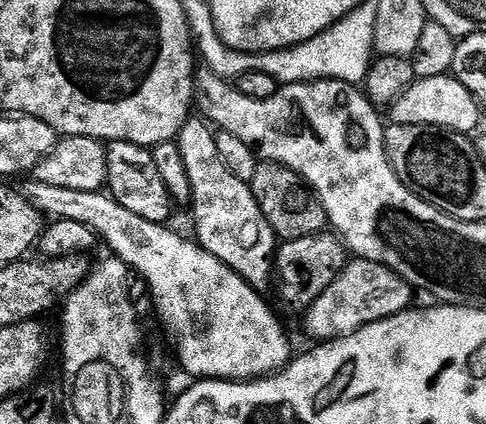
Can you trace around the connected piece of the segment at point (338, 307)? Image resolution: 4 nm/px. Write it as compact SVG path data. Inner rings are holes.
M349 260L338 279L322 291L322 295L312 302L308 313L308 329L321 342L334 341L337 337L348 337L354 331L375 321L398 315L413 304L414 289L400 274L382 263Z

